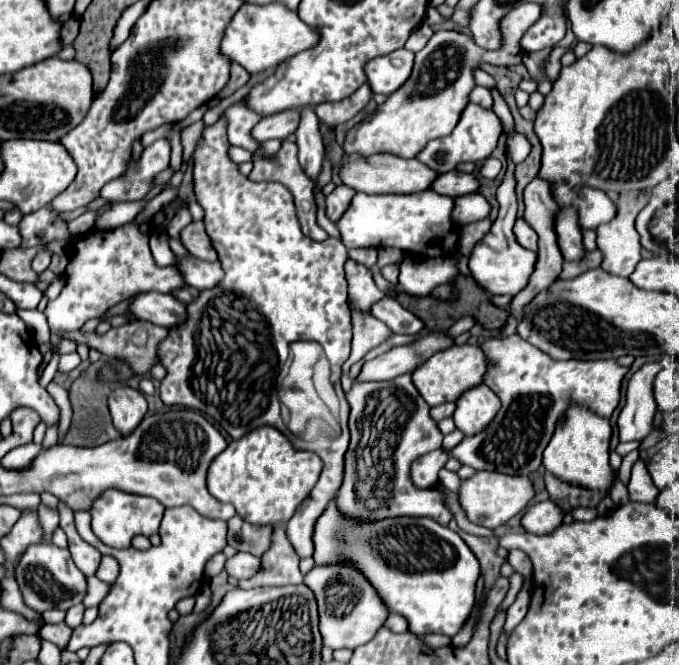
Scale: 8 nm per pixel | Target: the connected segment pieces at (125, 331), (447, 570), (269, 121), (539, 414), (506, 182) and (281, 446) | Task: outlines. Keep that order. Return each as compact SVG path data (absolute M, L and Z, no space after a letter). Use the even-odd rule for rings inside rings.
M136 321L136 323L126 323L122 327L112 327L104 335L94 335L94 333L82 335L80 331L74 331L74 333L66 333L64 337L66 339L74 339L76 343L86 343L88 347L98 349L98 351L102 351L108 357L124 357L138 375L146 375L146 373L152 371L152 367L156 363L160 363L158 343L162 343L168 337L168 329L156 327L154 323L148 323L148 321Z
M332 501L314 527L314 561L354 561L392 613L408 619L416 635L458 635L476 605L480 563L462 537L430 517L394 517L358 525L344 519Z
M296 109L292 111L280 111L276 115L266 115L262 121L252 129L252 139L258 139L258 143L268 139L286 139L290 133L296 131L300 121L300 115Z
M520 335L492 337L482 343L486 357L494 363L486 377L488 385L502 401L500 413L478 435L464 437L450 455L462 465L476 471L498 471L506 475L530 475L542 465L542 451L548 445L554 425L570 403L582 403L602 417L610 417L620 401L620 385L628 367L618 365L614 359L602 361L556 361L532 347Z
M506 149L506 161L508 161L508 169L506 169L504 179L502 179L502 183L498 187L498 193L496 193L498 203L500 203L498 219L494 221L490 233L474 247L468 267L472 271L472 277L490 295L512 295L514 297L528 285L528 279L532 275L532 267L536 265L536 253L528 251L526 247L520 247L520 243L516 241L516 235L512 233L518 203L516 203L516 191L514 191L514 187L516 187L516 179L514 179L516 163L512 163L512 159L508 159L508 149Z
M258 427L256 431L250 431L238 441L232 441L220 455L214 457L214 461L208 467L206 485L208 491L222 503L232 503L236 507L236 513L254 525L274 525L274 523L286 523L296 507L310 495L312 487L318 481L318 475L322 471L322 459L312 451L296 451L292 443L276 429L276 427Z

